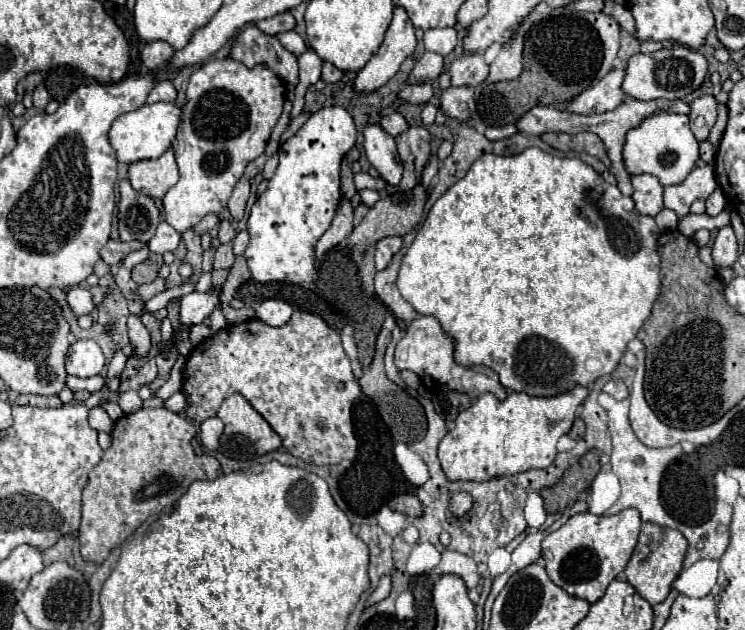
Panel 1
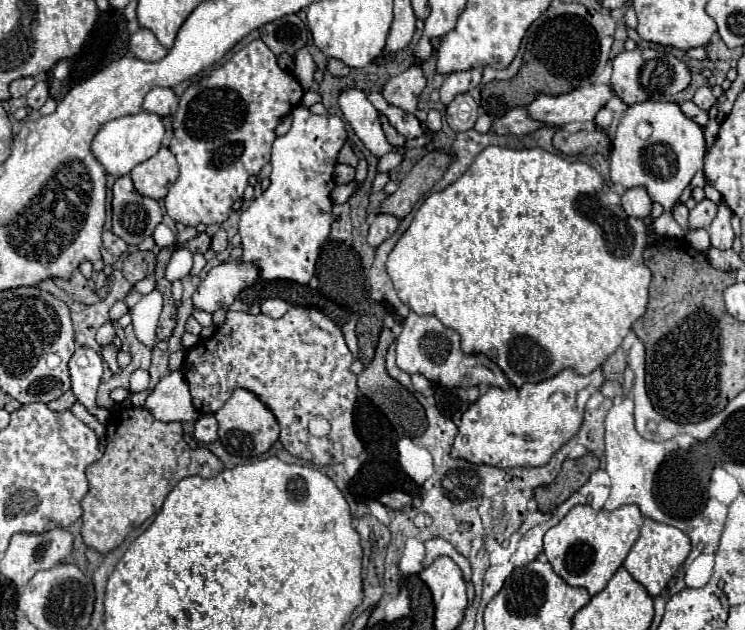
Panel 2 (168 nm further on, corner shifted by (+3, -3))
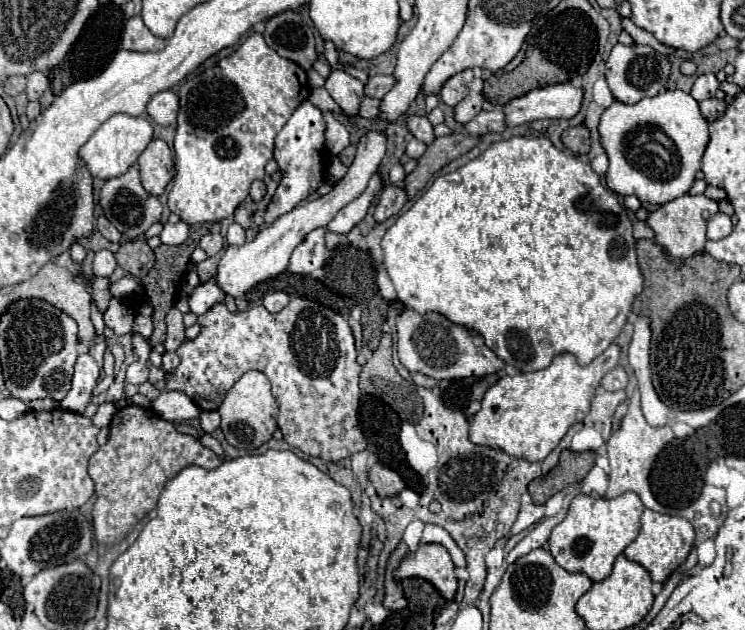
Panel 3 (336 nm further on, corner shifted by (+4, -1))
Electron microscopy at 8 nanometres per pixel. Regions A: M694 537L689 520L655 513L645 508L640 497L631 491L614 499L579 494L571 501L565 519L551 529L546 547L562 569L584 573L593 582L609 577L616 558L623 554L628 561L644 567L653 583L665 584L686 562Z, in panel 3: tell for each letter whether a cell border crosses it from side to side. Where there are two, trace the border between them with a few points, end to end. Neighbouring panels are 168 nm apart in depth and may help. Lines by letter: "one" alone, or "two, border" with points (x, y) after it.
A: two, border (645, 508), (641, 512), (638, 533), (623, 549), (623, 553)

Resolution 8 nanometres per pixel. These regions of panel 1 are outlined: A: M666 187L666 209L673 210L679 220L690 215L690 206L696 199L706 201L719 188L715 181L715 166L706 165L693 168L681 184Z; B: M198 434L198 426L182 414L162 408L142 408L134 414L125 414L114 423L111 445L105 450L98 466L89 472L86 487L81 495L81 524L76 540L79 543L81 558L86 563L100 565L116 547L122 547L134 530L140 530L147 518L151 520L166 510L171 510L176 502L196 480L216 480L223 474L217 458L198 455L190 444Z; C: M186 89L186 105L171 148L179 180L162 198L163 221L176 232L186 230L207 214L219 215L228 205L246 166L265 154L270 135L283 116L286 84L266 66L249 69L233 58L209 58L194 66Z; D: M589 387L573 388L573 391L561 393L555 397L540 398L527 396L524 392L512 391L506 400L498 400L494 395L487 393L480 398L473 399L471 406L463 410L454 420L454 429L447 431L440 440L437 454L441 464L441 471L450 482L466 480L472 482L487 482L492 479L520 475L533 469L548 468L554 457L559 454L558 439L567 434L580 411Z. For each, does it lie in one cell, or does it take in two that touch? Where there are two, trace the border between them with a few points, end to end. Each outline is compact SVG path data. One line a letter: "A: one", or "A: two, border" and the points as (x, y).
A: one
B: one
C: one
D: one

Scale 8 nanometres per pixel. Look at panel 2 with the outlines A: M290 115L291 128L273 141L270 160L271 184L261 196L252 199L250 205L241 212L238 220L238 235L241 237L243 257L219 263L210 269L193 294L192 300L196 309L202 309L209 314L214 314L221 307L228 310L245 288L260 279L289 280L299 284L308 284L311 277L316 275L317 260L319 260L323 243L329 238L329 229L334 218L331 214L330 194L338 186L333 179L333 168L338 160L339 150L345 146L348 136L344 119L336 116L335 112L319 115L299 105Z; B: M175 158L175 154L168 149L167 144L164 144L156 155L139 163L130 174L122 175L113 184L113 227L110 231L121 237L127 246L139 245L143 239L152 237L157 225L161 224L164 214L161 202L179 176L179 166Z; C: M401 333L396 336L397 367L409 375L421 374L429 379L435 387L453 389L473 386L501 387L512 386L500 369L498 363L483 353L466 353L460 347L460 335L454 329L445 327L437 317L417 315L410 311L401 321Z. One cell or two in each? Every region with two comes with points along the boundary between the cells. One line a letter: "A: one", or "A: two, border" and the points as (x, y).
A: two, border (241, 258), (251, 262), (258, 269), (260, 278)
B: two, border (130, 174), (132, 185), (136, 190), (144, 196), (150, 196), (160, 202)
C: one

